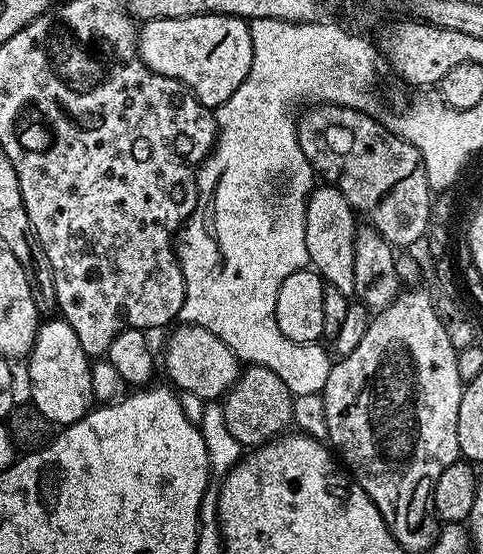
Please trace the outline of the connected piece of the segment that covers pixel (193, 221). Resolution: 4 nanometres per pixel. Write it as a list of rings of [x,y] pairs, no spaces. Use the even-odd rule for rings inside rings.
[[[279,19],[254,20],[257,25],[254,25],[251,20],[249,21],[249,34],[251,37],[257,37],[257,61],[251,59],[247,79],[243,79],[243,83],[239,83],[235,95],[231,95],[231,99],[227,99],[215,110],[219,132],[215,138],[211,155],[205,158],[197,171],[197,205],[193,209],[193,216],[183,226],[185,241],[178,240],[175,245],[177,260],[181,263],[183,279],[185,280],[185,298],[179,317],[184,324],[198,325],[211,331],[211,335],[215,335],[234,353],[238,362],[249,365],[265,365],[271,371],[275,371],[275,375],[279,375],[283,379],[283,383],[287,383],[287,387],[296,398],[322,392],[327,383],[331,357],[327,349],[327,354],[325,354],[324,344],[296,345],[294,341],[287,339],[287,335],[283,335],[283,331],[279,331],[279,323],[273,314],[275,299],[279,299],[279,287],[283,287],[283,279],[287,279],[287,275],[304,269],[310,264],[307,239],[301,241],[301,233],[305,230],[305,203],[315,185],[315,174],[307,155],[303,155],[299,145],[293,145],[293,136],[297,134],[297,129],[289,129],[289,117],[285,117],[285,101],[293,101],[293,97],[297,97],[297,93],[309,93],[309,85],[317,85],[317,81],[321,81],[321,69],[325,69],[325,37],[329,37],[329,27],[325,29],[325,33],[321,33],[321,29],[317,29],[321,21],[286,21],[283,25],[277,25]],[[273,173],[289,173],[289,205],[285,205],[285,209],[289,209],[289,217],[281,217],[281,213],[277,213],[277,217],[269,217],[269,209],[265,209],[265,197],[261,197],[261,193],[265,193],[265,181],[269,181],[269,177],[273,177]]]

